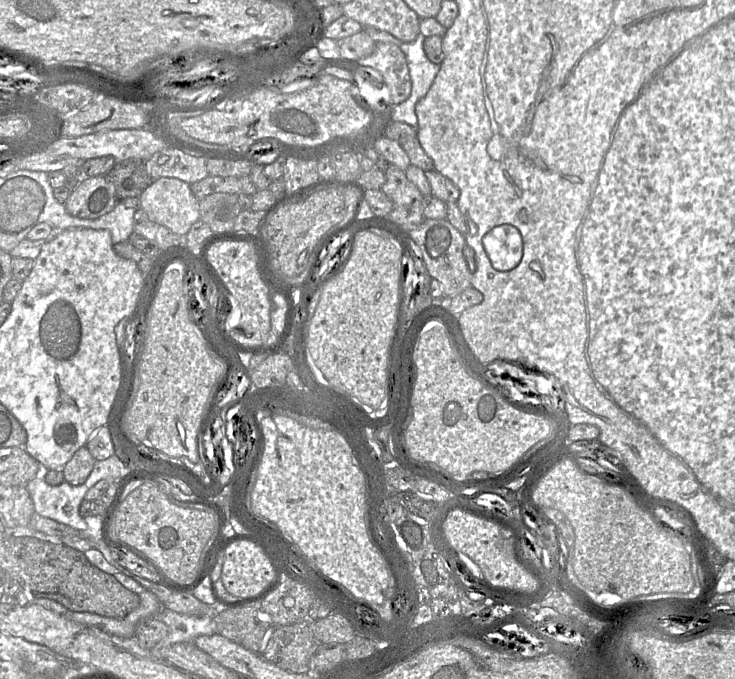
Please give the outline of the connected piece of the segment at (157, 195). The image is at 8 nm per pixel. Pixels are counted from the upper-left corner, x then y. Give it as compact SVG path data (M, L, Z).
M162 177L154 181L139 196L140 208L148 218L165 226L179 236L186 236L191 226L200 219L199 200L193 194L190 184L172 177Z

